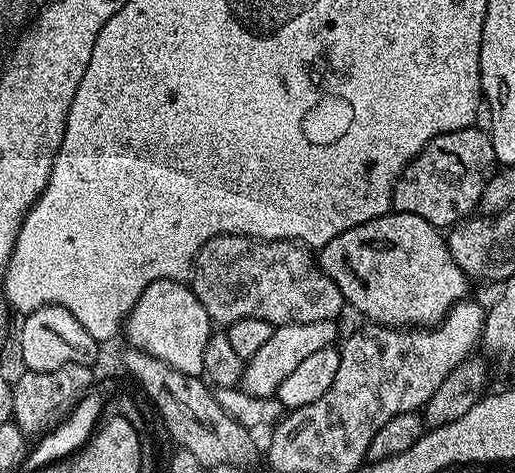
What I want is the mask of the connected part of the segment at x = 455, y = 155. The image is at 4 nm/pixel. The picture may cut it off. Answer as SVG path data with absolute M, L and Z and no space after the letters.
M479 129L454 130L430 138L419 155L403 169L393 188L392 207L421 216L421 220L429 220L429 224L440 228L450 228L474 215L483 189L497 166L491 135L486 129Z

